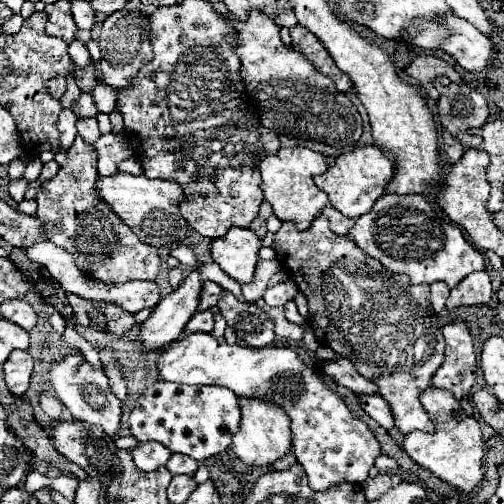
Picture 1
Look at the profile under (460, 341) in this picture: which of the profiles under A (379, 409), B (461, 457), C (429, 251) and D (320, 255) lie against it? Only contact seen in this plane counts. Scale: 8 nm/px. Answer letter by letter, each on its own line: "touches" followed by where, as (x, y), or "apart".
A: apart
B: touches (454, 396)
C: apart
D: touches (443, 355)

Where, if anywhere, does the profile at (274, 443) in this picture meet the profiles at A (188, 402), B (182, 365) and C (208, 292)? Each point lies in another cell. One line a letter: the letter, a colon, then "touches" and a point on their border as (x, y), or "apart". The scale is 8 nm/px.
A: touches (239, 421)
B: touches (278, 406)
C: apart

